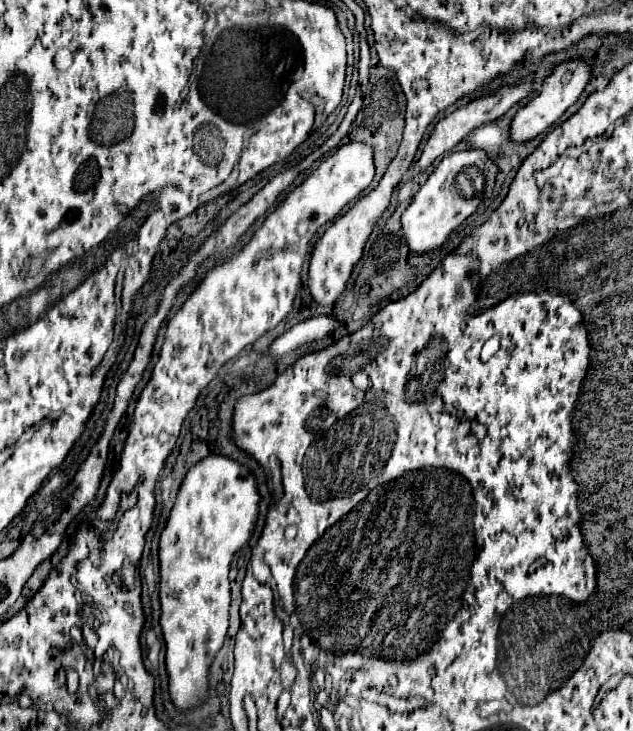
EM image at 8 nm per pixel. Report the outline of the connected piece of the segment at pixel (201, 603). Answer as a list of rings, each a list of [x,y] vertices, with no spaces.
[[[207,456],[187,472],[179,488],[175,506],[171,510],[167,528],[161,534],[161,628],[167,646],[171,700],[179,708],[197,706],[207,696],[207,670],[215,654],[221,650],[229,626],[229,568],[235,554],[251,540],[251,534],[259,518],[259,502],[261,494],[255,476],[245,464],[239,464],[237,460],[231,460],[227,456]]]

